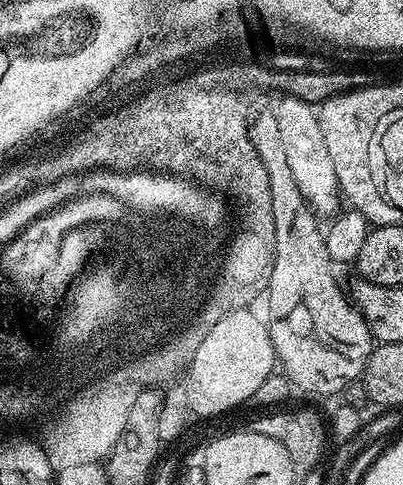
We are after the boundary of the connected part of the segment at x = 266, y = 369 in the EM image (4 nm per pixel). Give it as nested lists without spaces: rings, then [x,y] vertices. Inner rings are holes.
[[[253,309],[228,313],[220,318],[196,350],[194,359],[183,378],[189,391],[189,403],[197,411],[210,411],[220,417],[224,411],[233,411],[240,403],[249,403],[256,390],[278,366],[277,354],[271,345],[266,320]],[[274,367],[274,370],[273,370]]]

